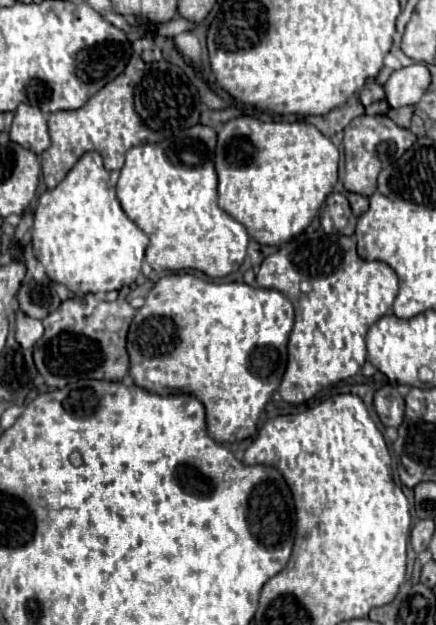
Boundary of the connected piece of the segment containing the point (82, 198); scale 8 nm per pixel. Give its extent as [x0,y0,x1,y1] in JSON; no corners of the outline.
[33,152,149,292]

